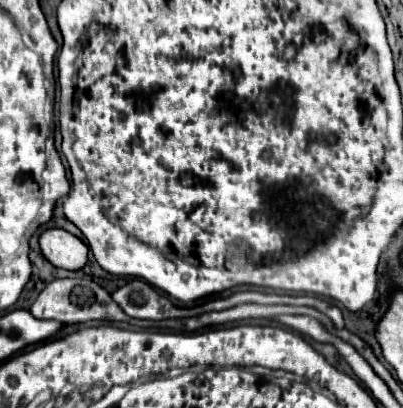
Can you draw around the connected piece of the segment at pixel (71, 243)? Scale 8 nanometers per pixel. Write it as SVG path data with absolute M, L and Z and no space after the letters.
M47 229L39 237L45 259L61 269L77 271L87 263L89 247L65 229Z

